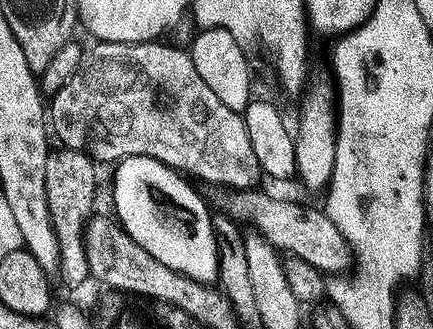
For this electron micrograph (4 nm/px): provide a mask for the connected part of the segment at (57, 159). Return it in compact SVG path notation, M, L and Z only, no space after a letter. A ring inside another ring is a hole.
M57 147L50 152L47 159L47 202L50 204L50 215L54 231L58 235L59 255L61 256L60 280L65 280L69 287L83 283L90 277L87 247L85 246L85 229L95 216L93 204L97 201L97 169L92 157L74 149Z

